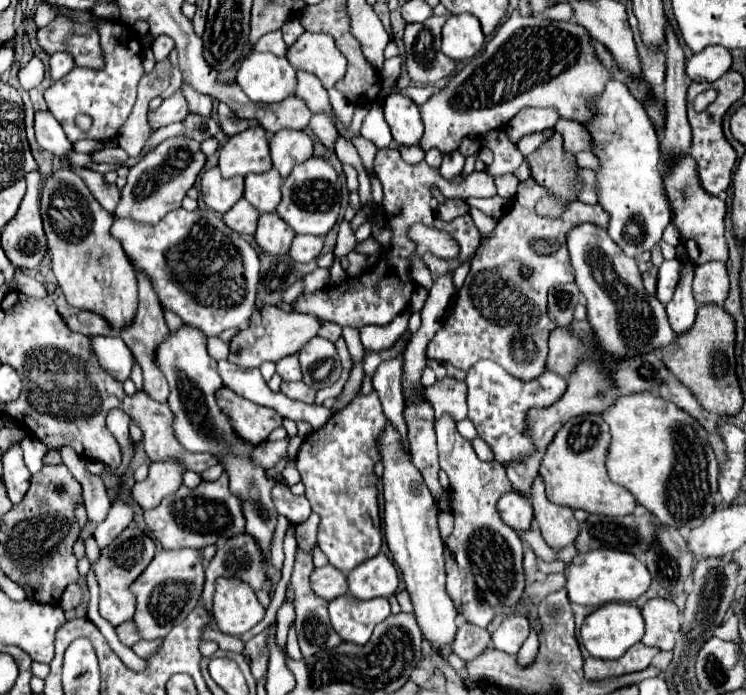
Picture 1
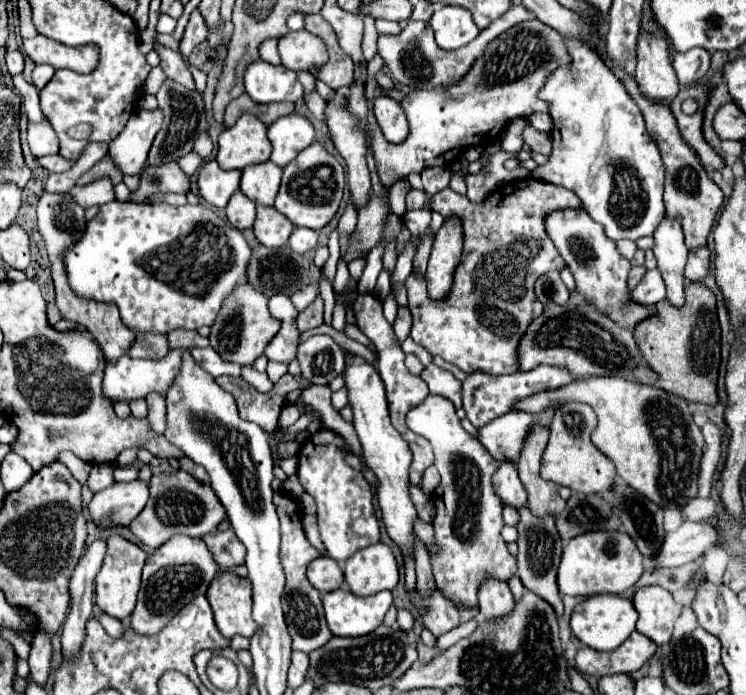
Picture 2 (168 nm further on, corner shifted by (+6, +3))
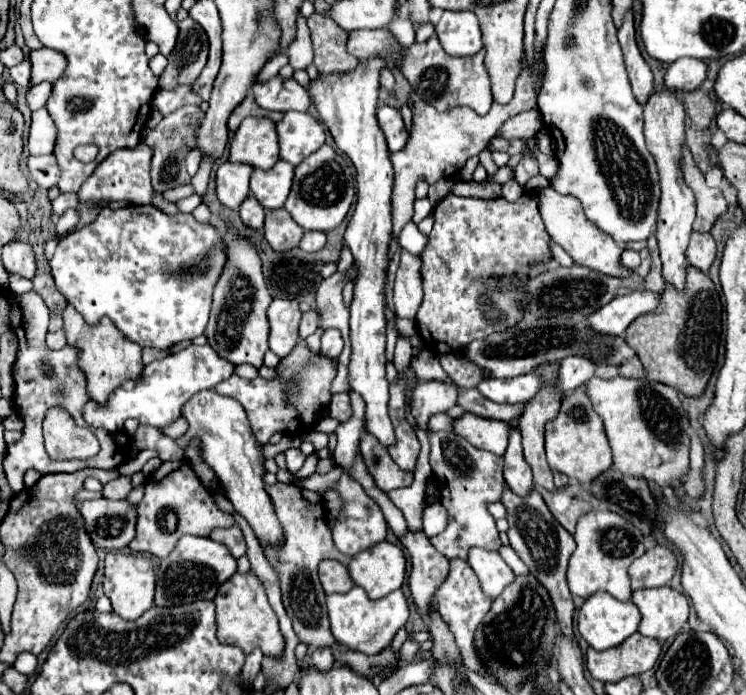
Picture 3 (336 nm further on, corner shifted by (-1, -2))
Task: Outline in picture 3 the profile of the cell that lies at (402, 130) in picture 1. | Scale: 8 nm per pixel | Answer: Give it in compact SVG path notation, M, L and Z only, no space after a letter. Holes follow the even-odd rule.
M383 106L377 112L377 120L379 120L381 132L385 134L389 152L403 150L405 144L407 144L409 134L407 134L407 130L403 126L403 118L401 118L399 110L397 108L391 108L391 106Z

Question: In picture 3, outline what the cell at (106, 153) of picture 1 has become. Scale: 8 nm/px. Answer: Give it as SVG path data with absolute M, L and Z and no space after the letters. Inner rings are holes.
M49 154L49 156L29 156L27 158L27 172L29 172L29 178L33 182L37 182L37 186L41 186L41 188L55 186L57 178L61 174L53 154Z

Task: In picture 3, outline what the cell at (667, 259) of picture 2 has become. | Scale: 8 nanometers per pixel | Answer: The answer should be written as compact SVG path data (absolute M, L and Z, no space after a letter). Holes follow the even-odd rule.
M653 92L649 102L645 104L645 138L649 152L653 154L659 170L659 184L661 184L661 200L659 200L659 216L657 216L657 242L661 250L661 260L663 260L663 278L677 286L685 286L685 246L689 244L689 234L691 234L691 224L695 220L695 196L691 188L683 180L681 172L681 150L685 146L685 108L683 104L665 92Z

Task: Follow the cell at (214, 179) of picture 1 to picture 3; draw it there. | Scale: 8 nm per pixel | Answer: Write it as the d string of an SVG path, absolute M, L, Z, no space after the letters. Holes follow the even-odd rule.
M223 162L217 170L217 196L227 206L237 210L249 196L249 176L253 166Z

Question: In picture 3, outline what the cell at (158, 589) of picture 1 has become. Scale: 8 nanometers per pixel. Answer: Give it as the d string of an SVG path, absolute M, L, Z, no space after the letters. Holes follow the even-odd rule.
M183 536L175 550L159 562L155 606L189 604L195 600L213 600L217 588L229 580L237 570L237 562L225 544L201 536Z

